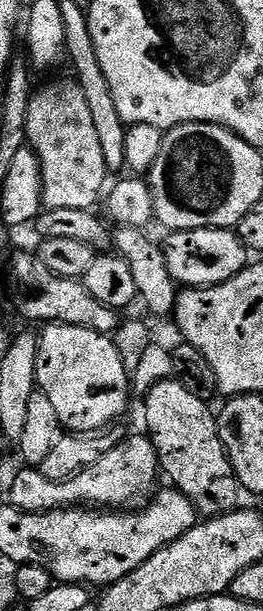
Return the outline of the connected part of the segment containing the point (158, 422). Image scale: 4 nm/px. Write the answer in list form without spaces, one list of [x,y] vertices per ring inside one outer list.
[[[175,379],[160,381],[143,401],[144,421],[148,424],[147,432],[156,448],[163,476],[169,477],[172,480],[169,482],[190,498],[201,518],[225,517],[237,509],[241,504],[242,486],[224,450],[217,414],[208,410],[209,402],[186,391]]]

